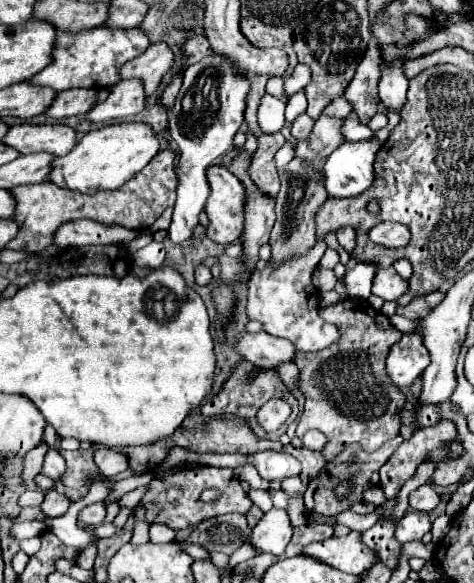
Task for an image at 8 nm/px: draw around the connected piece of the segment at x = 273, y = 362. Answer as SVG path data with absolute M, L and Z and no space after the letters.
M246 333L240 339L238 353L256 367L276 369L280 363L294 361L296 347L290 341L276 339L268 333Z

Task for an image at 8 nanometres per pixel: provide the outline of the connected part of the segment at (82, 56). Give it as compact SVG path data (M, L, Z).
M106 25L96 29L86 29L84 33L58 33L54 47L54 61L42 73L36 73L32 81L40 87L52 87L56 91L72 87L92 87L104 89L120 81L120 67L138 57L150 45L144 31L136 29L108 29Z

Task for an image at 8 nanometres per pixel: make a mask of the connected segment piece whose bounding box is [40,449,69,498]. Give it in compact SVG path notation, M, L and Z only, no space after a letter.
M50 449L48 451L48 455L46 455L46 459L44 459L44 465L42 465L42 475L44 477L50 477L52 481L54 481L55 490L69 498L66 493L66 487L62 485L62 475L64 475L64 471L66 471L66 463L64 463L64 457L56 451L56 449Z

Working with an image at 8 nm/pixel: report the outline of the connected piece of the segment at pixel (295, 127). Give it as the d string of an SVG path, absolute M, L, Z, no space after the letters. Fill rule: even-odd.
M300 115L294 123L292 123L292 137L296 141L304 141L308 139L308 133L312 133L312 125L314 121L308 115Z

